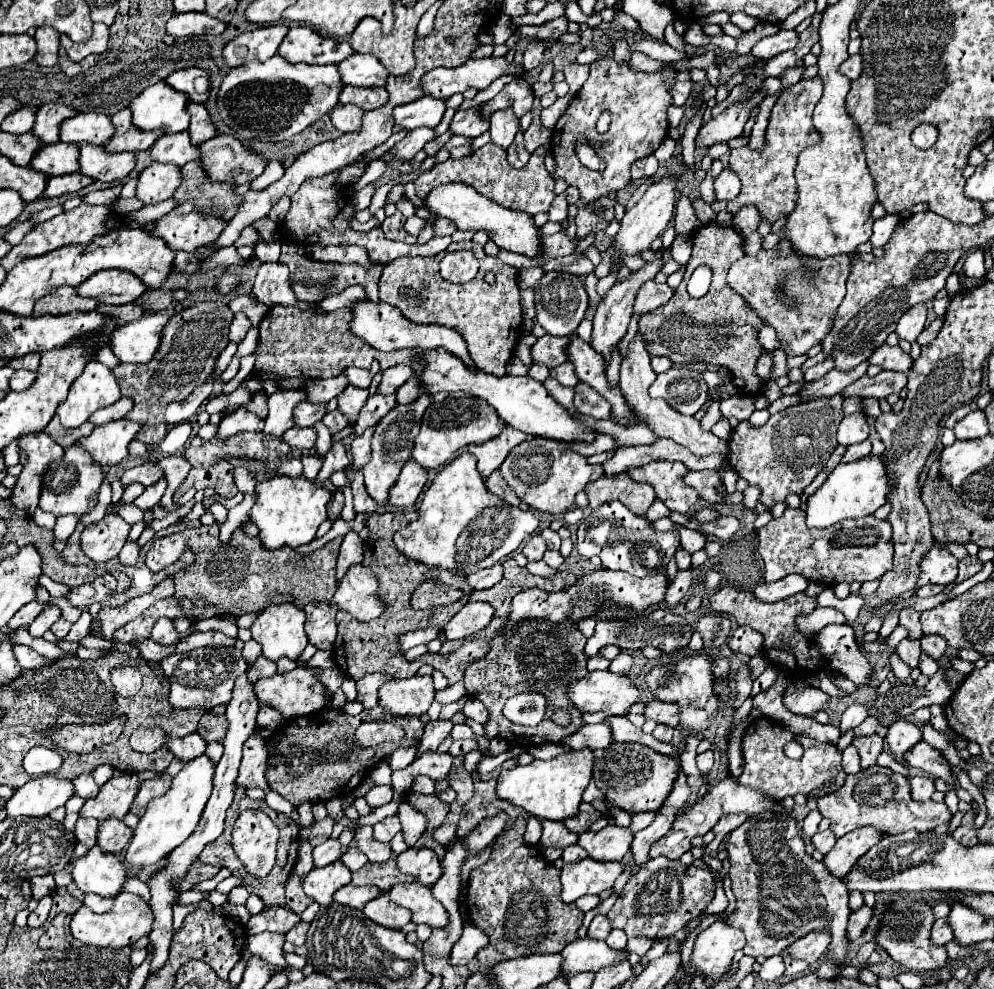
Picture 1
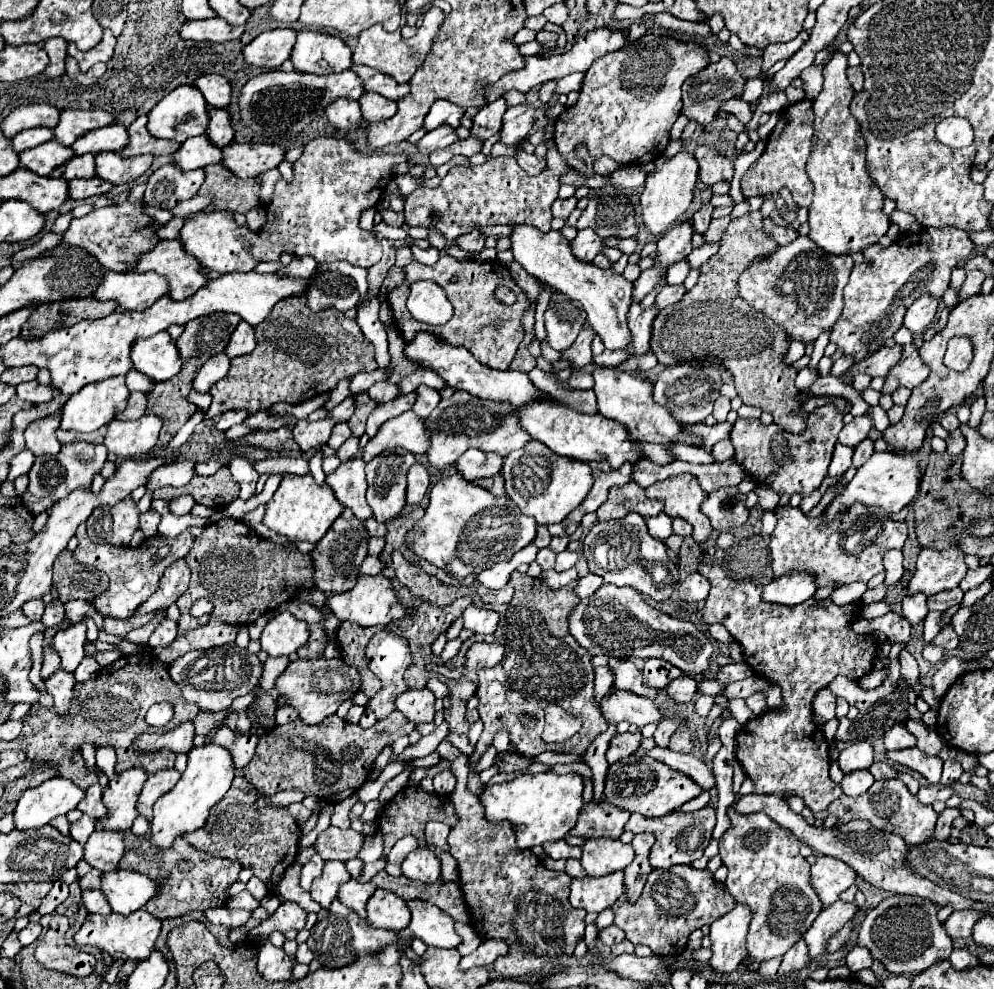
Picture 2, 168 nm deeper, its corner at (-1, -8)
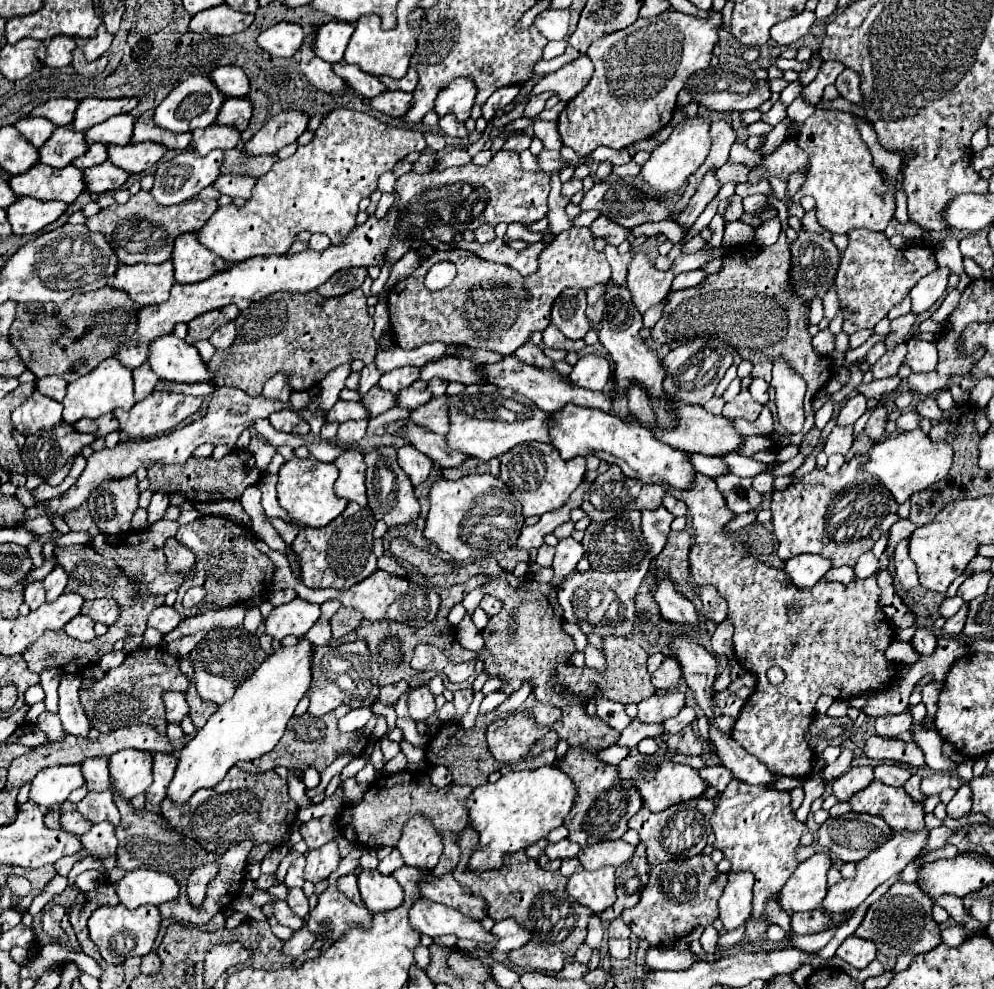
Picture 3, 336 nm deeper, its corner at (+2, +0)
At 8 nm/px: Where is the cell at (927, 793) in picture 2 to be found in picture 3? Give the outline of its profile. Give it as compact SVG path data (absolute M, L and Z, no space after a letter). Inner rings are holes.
M934 773L934 775L928 775L922 779L922 793L924 795L936 795L940 793L942 789L946 787L952 787L952 789L958 789L962 783L958 777L950 775L950 773Z

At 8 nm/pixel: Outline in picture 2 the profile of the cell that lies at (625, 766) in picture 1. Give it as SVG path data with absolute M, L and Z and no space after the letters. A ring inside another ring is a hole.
M633 753L609 765L607 779L605 779L605 799L611 805L625 809L629 813L637 811L645 817L663 817L667 813L673 813L685 801L697 797L701 791L703 789L695 785L695 781L691 781L687 775L673 771L665 763L655 761L647 755L639 755L639 753Z

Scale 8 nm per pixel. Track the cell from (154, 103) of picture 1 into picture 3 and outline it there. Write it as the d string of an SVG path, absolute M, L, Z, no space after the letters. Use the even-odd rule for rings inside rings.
M192 75L184 83L180 83L176 89L172 89L170 95L156 107L154 121L160 127L170 129L174 133L204 129L216 121L218 111L224 101L226 101L226 95L222 95L220 89L216 85L212 85L212 79L208 75Z

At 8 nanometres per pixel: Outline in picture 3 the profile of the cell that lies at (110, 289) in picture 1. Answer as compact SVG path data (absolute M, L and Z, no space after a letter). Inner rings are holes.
M170 261L160 265L120 265L112 285L126 291L138 307L158 305L168 301L174 285L174 265Z

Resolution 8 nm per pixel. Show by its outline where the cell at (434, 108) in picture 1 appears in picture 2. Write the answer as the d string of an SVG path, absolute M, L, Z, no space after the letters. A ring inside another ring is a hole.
M439 99L439 101L433 103L431 111L427 113L427 117L423 121L423 129L431 131L431 129L437 129L441 125L451 125L453 129L457 129L463 113L465 113L463 107L459 107L455 103L449 103L445 99Z

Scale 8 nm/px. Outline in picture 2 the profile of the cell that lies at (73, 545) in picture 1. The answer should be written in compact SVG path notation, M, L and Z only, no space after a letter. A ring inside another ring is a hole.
M79 525L75 537L79 539L79 545L73 551L73 559L77 563L81 563L81 565L89 565L89 567L97 567L97 569L103 569L103 563L105 563L105 571L109 571L109 577L111 577L109 589L103 595L99 595L91 605L95 607L95 611L99 615L103 615L103 617L115 617L115 619L127 619L127 617L131 617L133 611L157 591L157 585L159 585L159 579L161 579L163 571L171 563L183 559L189 553L189 549L193 547L193 539L195 539L191 533L181 533L175 539L167 539L167 537L155 535L151 539L143 541L137 549L131 549L131 547L111 547L111 545L95 545L95 543L89 541L89 537L85 533L85 525ZM163 545L169 545L171 551L169 551L169 555L161 563L153 565L151 563L151 555L159 547L163 547Z

